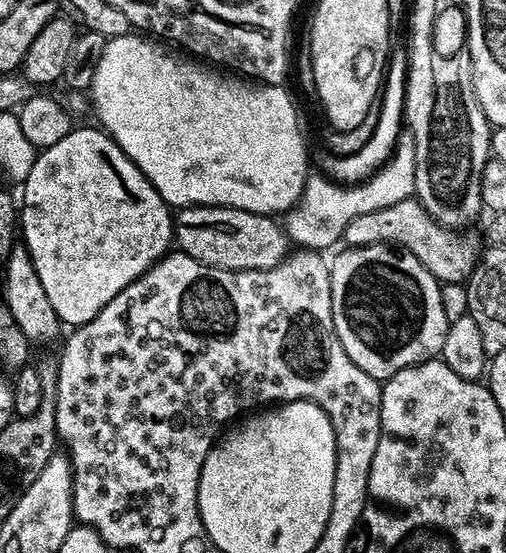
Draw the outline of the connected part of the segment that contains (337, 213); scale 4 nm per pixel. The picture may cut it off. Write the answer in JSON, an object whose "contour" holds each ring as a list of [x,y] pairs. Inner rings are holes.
{"contour":[[[404,128],[397,136],[396,147],[388,161],[361,182],[341,184],[320,172],[313,173],[304,182],[303,194],[283,215],[282,225],[297,247],[325,252],[343,239],[350,220],[366,216],[366,212],[378,212],[378,208],[390,208],[390,204],[413,197],[415,188],[416,145],[411,130]]]}

